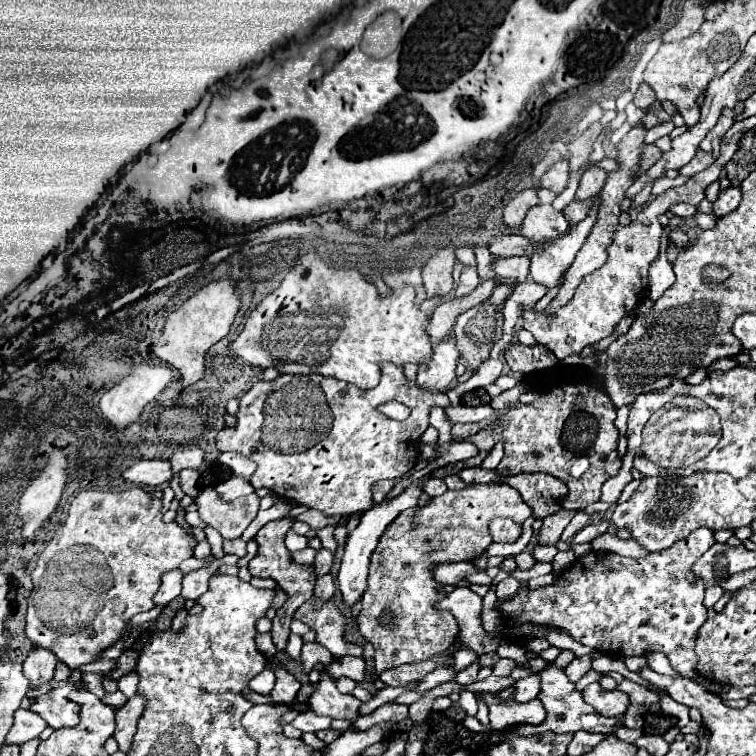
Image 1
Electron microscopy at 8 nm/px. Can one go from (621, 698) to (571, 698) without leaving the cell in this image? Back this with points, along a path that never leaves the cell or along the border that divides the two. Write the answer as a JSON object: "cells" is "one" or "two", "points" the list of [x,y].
{"cells":"two","points":[[582,692],[585,703],[592,705],[595,711],[598,711],[605,717],[621,718]]}

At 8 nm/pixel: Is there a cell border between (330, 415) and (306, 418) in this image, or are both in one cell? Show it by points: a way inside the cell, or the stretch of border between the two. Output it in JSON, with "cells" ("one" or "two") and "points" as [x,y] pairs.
{"cells":"one","points":[[317,421]]}

